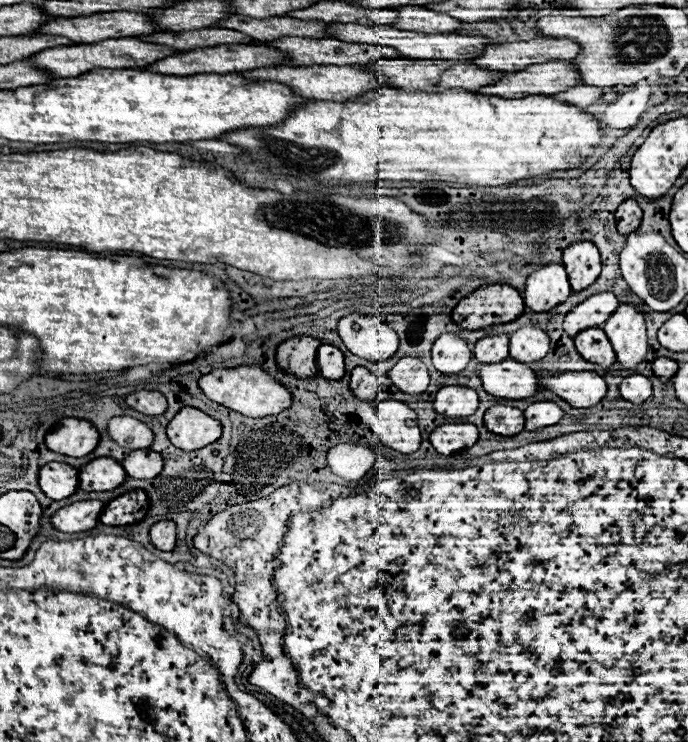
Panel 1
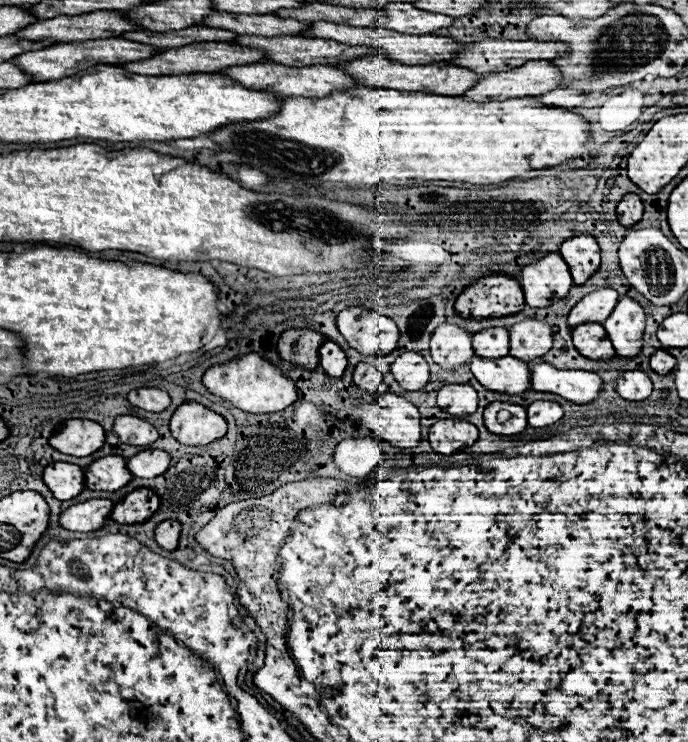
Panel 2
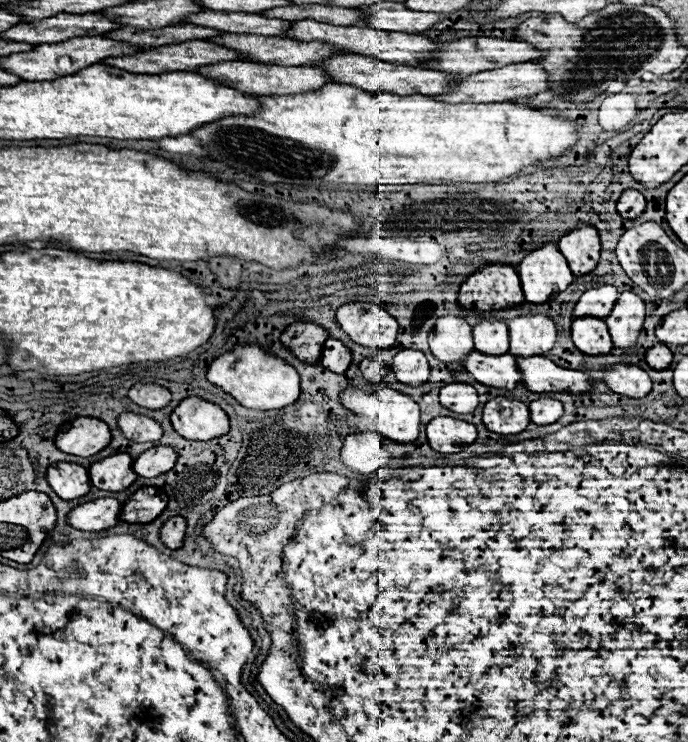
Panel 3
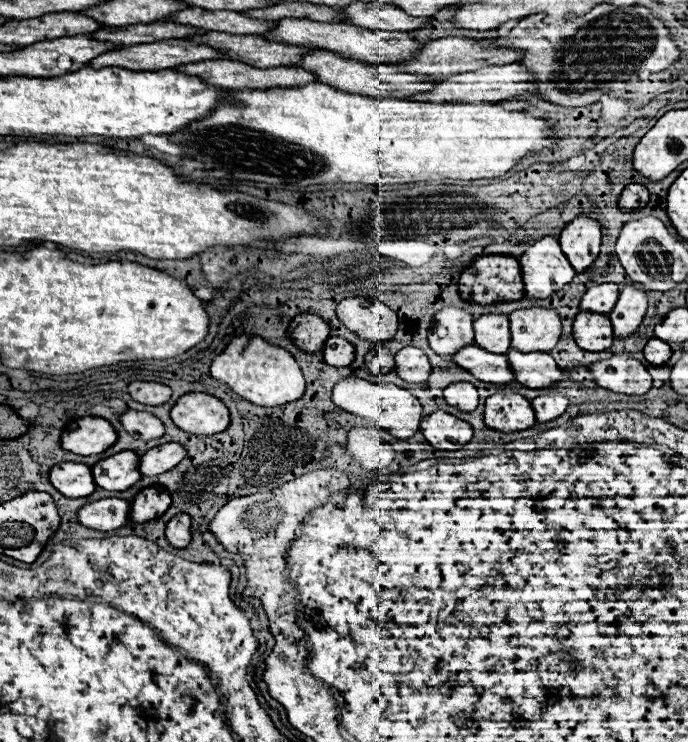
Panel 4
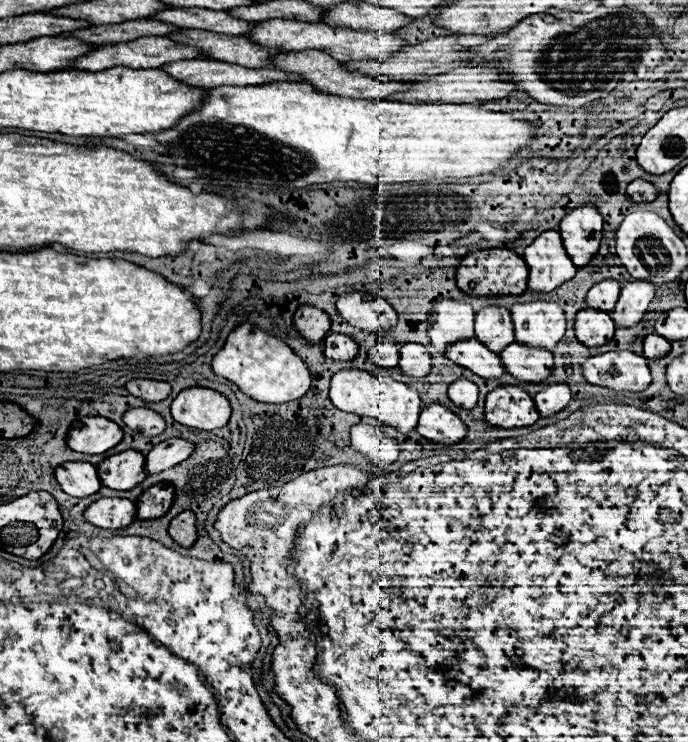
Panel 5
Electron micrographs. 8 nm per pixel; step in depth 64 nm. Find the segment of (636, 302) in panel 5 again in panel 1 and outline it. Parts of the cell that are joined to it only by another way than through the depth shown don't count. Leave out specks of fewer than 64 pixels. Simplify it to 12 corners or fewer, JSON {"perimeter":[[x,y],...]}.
{"perimeter":[[620,304],[604,322],[616,358],[634,368],[646,356],[644,314]]}

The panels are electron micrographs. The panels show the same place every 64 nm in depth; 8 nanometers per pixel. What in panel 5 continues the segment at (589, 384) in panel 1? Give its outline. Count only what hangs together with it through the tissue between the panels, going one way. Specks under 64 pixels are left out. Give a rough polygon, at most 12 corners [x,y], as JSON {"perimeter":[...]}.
{"perimeter":[[512,342],[498,352],[520,382],[544,382],[552,352]]}

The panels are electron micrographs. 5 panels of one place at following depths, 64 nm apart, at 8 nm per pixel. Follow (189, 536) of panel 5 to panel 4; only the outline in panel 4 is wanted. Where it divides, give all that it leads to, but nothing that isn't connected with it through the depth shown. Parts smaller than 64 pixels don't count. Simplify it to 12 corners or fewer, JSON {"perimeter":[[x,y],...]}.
{"perimeter":[[174,516],[166,526],[166,538],[174,548],[192,540],[192,518]]}

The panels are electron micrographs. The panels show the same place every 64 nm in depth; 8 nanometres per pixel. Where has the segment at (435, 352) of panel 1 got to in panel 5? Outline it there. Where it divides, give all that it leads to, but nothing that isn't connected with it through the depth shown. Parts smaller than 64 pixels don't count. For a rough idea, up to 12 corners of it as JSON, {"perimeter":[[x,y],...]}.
{"perimeter":[[440,298],[428,312],[438,352],[474,334],[468,302]]}

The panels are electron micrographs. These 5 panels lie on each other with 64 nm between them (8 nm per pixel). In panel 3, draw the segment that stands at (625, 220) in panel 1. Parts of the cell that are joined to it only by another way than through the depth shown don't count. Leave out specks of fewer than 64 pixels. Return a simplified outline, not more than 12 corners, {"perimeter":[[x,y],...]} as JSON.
{"perimeter":[[628,188],[618,200],[622,218],[638,218],[646,208],[642,192]]}

